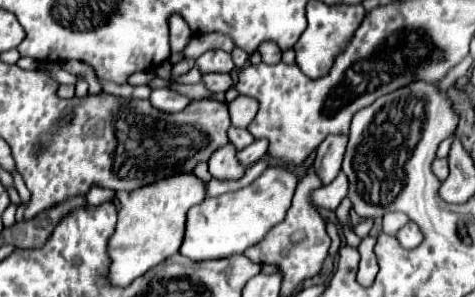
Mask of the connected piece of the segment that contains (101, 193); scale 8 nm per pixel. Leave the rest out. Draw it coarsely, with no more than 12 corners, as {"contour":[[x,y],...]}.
{"contour":[[94,185],[86,199],[100,205],[114,199],[114,191]]}

